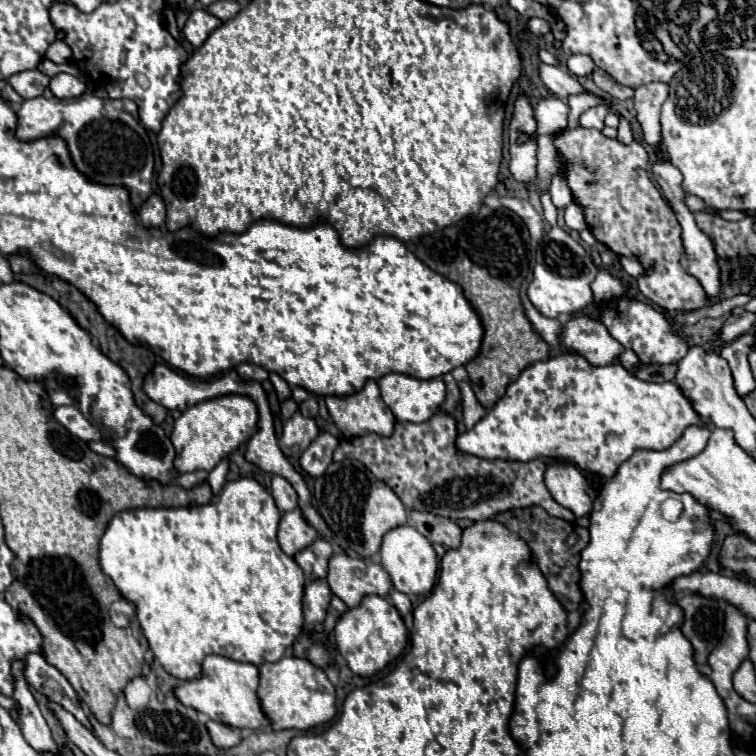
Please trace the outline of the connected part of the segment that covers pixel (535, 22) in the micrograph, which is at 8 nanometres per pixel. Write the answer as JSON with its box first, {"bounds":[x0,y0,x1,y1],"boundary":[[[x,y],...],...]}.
{"bounds":[528,17,550,35],"boundary":[[[534,17],[534,19],[530,19],[530,21],[528,21],[528,31],[530,31],[530,33],[534,33],[534,35],[546,35],[546,33],[550,31],[550,23],[548,23],[548,21],[544,21],[544,19]]]}

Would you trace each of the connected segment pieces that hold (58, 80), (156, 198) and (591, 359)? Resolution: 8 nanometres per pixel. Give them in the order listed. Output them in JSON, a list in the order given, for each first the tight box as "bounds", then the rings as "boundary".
[{"bounds":[50,73,86,99],"boundary":[[[58,73],[50,79],[50,91],[58,99],[70,99],[70,97],[80,97],[80,93],[86,91],[86,85],[84,85],[84,81],[80,81],[74,75]]]},{"bounds":[138,193,166,227],"boundary":[[[152,193],[152,197],[148,197],[148,201],[140,207],[138,219],[146,227],[164,227],[166,209],[164,209],[164,201],[158,193]]]},{"bounds":[560,317,624,365],"boundary":[[[572,317],[560,331],[564,351],[580,353],[590,365],[610,365],[624,347],[608,333],[608,329],[590,317]]]}]

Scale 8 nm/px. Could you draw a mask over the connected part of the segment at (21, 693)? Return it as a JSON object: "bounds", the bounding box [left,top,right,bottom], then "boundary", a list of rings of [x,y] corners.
{"bounds":[12,661,56,751],"boundary":[[[12,661],[12,677],[16,677],[16,693],[14,699],[20,705],[20,719],[18,725],[22,729],[24,739],[36,751],[56,751],[56,741],[50,735],[50,729],[30,693],[28,679],[24,675],[24,661]]]}

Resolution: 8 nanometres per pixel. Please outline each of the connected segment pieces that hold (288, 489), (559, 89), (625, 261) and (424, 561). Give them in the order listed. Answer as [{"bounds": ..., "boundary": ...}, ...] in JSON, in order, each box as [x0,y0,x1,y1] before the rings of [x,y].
[{"bounds":[272,477,298,513],"boundary":[[[272,477],[272,497],[280,513],[286,513],[298,507],[298,501],[296,501],[298,497],[294,487],[282,477]]]},{"bounds":[540,63,584,99],"boundary":[[[540,63],[540,79],[544,85],[556,95],[556,97],[566,99],[568,95],[580,95],[584,93],[584,87],[564,69]]]},{"bounds":[618,255,650,279],"boundary":[[[620,255],[620,257],[618,257],[618,261],[620,261],[622,269],[624,269],[624,271],[626,271],[626,273],[634,279],[638,279],[638,277],[642,277],[642,275],[650,273],[650,269],[646,269],[646,267],[640,263],[640,259],[638,259],[636,255],[632,255],[632,257]]]},{"bounds":[380,525,438,595],"boundary":[[[400,525],[384,535],[384,541],[380,547],[380,565],[390,575],[394,587],[406,595],[428,593],[436,583],[436,573],[438,573],[436,551],[420,531],[412,529],[412,525]]]}]

